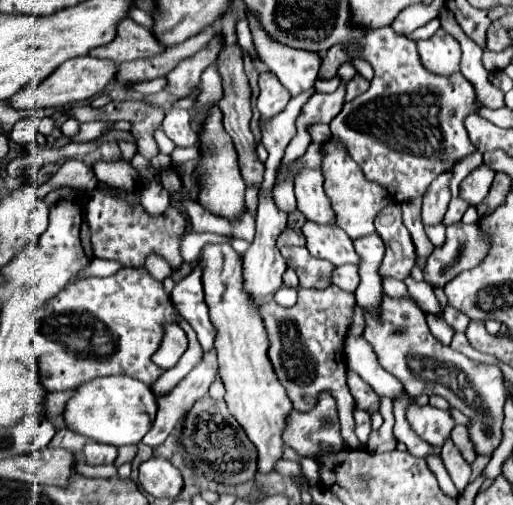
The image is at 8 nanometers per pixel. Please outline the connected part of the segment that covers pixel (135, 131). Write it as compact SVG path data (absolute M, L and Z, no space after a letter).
M112 101L102 109L94 109L90 105L74 105L68 111L64 111L68 119L76 119L78 123L86 121L128 121L132 125L130 133L136 141L136 147L140 149L138 153L144 155L146 159L152 159L158 155L158 145L154 139L154 131L160 127L164 113L160 109L150 107L144 101Z

